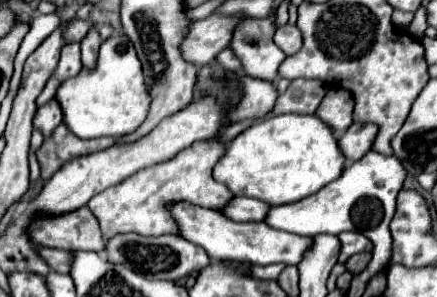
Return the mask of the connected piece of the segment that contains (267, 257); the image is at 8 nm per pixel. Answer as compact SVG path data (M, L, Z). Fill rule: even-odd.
M186 201L166 203L166 209L172 213L174 221L178 221L180 235L198 247L202 245L202 249L210 255L212 261L248 261L252 265L270 265L270 263L296 265L302 259L302 253L312 243L310 237L284 233L268 227L266 223L236 223L224 217L220 211L204 209Z

